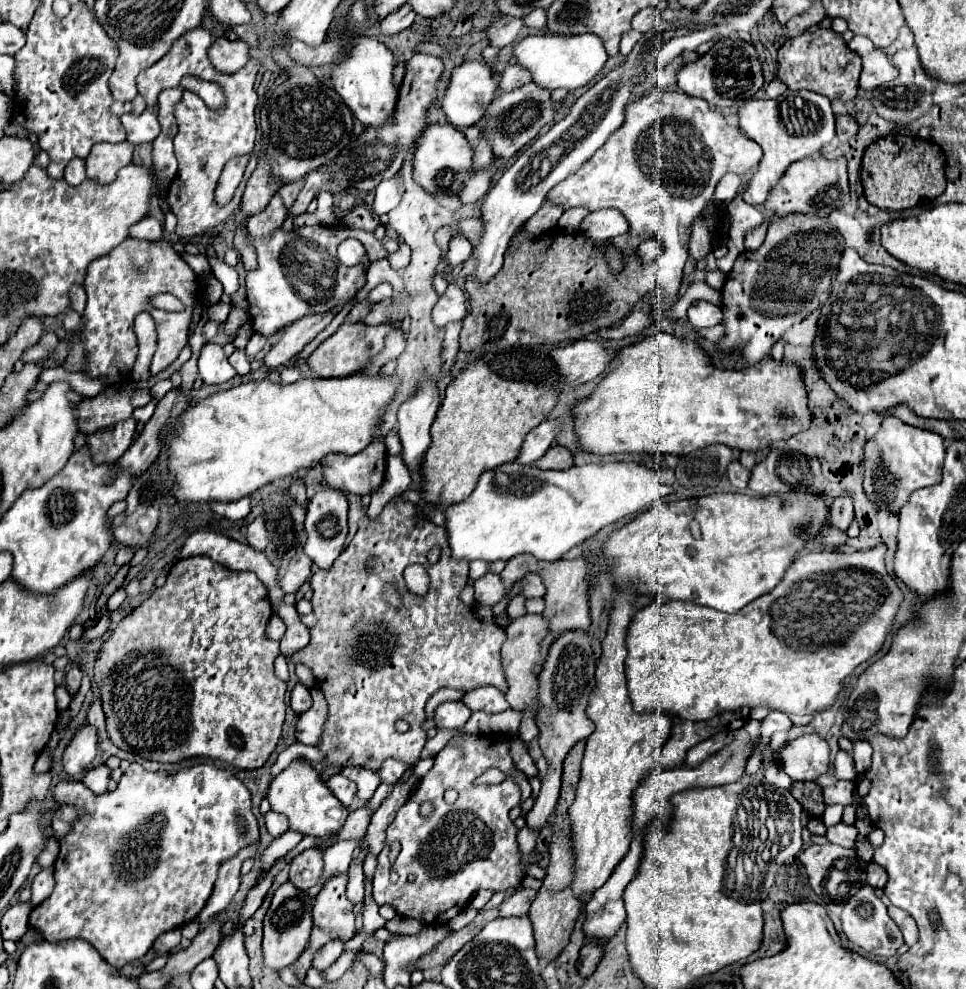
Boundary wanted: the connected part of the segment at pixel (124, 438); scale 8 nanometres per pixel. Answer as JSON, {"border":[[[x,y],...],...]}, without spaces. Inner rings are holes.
{"border":[[[127,418],[109,428],[97,430],[95,434],[89,434],[87,448],[91,450],[93,464],[107,464],[121,458],[125,450],[133,444],[135,424],[137,422],[133,418]]]}

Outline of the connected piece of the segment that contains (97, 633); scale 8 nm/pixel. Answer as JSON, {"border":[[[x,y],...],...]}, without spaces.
{"border":[[[107,607],[102,610],[99,618],[101,619],[97,621],[93,627],[84,631],[83,637],[81,639],[82,641],[91,641],[93,639],[101,637],[105,631],[108,631],[110,612]]]}

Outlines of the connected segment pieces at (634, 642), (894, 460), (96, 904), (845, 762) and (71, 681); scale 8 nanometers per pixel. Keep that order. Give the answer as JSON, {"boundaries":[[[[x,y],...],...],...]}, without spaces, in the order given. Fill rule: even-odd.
{"boundaries":[[[[877,546],[867,552],[849,552],[849,554],[845,554],[845,552],[843,554],[837,554],[837,552],[809,552],[809,554],[805,552],[803,554],[801,552],[791,562],[791,566],[785,570],[785,576],[775,586],[775,590],[755,598],[753,602],[749,602],[745,608],[741,608],[735,614],[723,614],[719,610],[699,606],[693,602],[685,602],[685,600],[671,600],[665,604],[653,601],[651,605],[641,608],[631,618],[629,634],[625,638],[625,646],[627,646],[625,676],[629,682],[629,698],[631,698],[631,702],[635,702],[635,710],[639,714],[667,712],[667,714],[679,716],[683,720],[709,720],[725,710],[741,710],[745,706],[749,706],[749,708],[767,706],[771,710],[779,710],[779,712],[787,712],[787,714],[811,714],[811,712],[829,708],[841,690],[843,678],[847,678],[855,670],[855,666],[869,660],[873,654],[877,654],[881,650],[885,636],[891,632],[897,608],[903,600],[903,594],[897,588],[897,580],[889,578],[887,570],[885,570],[883,558],[885,558],[885,546]]],[[[885,416],[881,430],[865,444],[863,488],[867,498],[871,498],[881,510],[899,514],[913,490],[941,482],[941,468],[945,460],[943,444],[945,440],[935,432],[913,428],[899,418]]],[[[133,762],[115,790],[95,796],[81,780],[69,778],[57,782],[53,798],[57,804],[71,804],[77,810],[77,818],[63,840],[59,840],[61,850],[53,864],[53,894],[33,908],[29,926],[49,942],[83,938],[117,970],[131,960],[143,958],[163,932],[195,920],[213,892],[219,864],[233,858],[241,848],[259,842],[259,826],[251,812],[249,790],[229,770],[215,768],[213,764],[197,764],[171,776],[167,772],[147,772],[141,764]],[[237,816],[243,816],[249,824],[247,838],[237,832]]],[[[843,750],[837,752],[835,762],[833,762],[833,776],[837,780],[853,780],[857,776],[857,770],[855,770],[851,754],[847,754]]],[[[73,666],[73,668],[67,672],[67,676],[65,676],[65,686],[67,686],[67,692],[69,692],[71,696],[75,696],[75,694],[79,692],[79,686],[81,686],[81,670],[79,670],[79,666]]]]}

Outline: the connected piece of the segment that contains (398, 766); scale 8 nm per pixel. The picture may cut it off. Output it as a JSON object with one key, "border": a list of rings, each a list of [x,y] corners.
{"border":[[[391,758],[391,760],[385,760],[385,762],[383,762],[383,766],[377,770],[377,774],[379,774],[381,782],[385,782],[385,784],[395,784],[395,782],[405,774],[405,770],[407,770],[407,764]]]}

